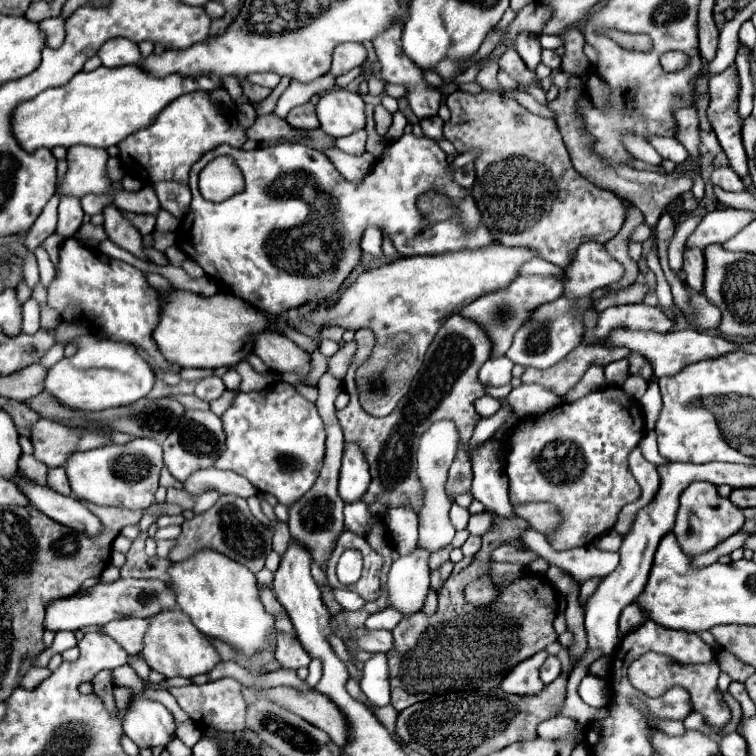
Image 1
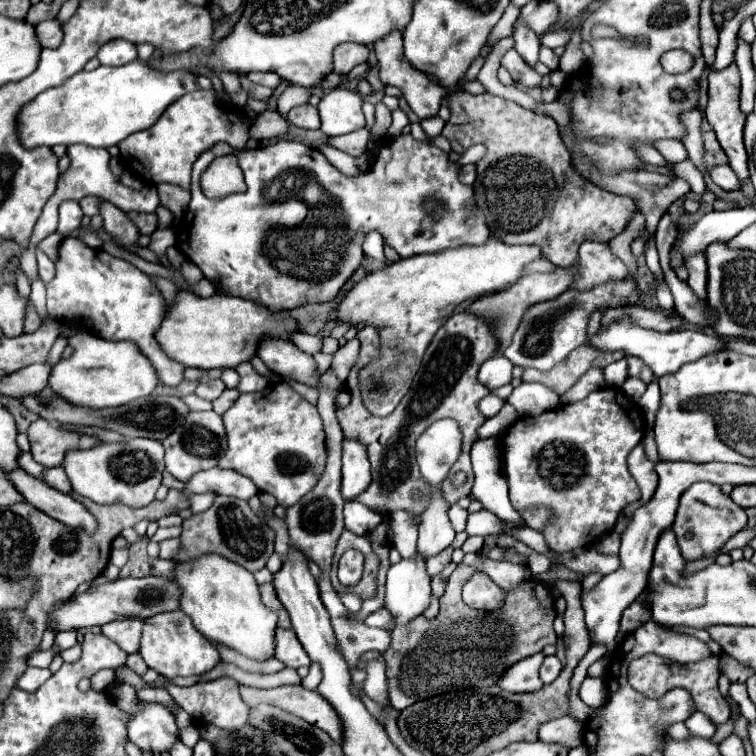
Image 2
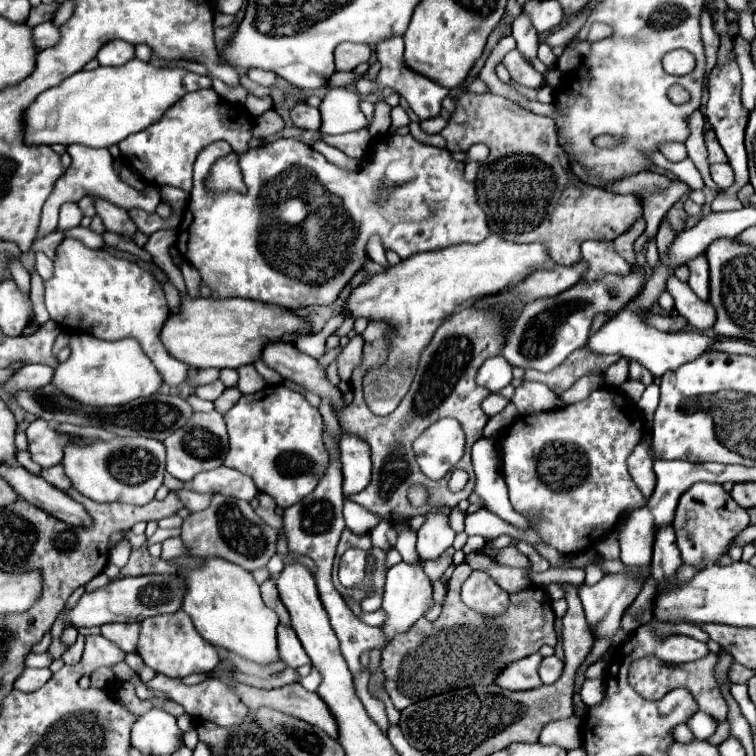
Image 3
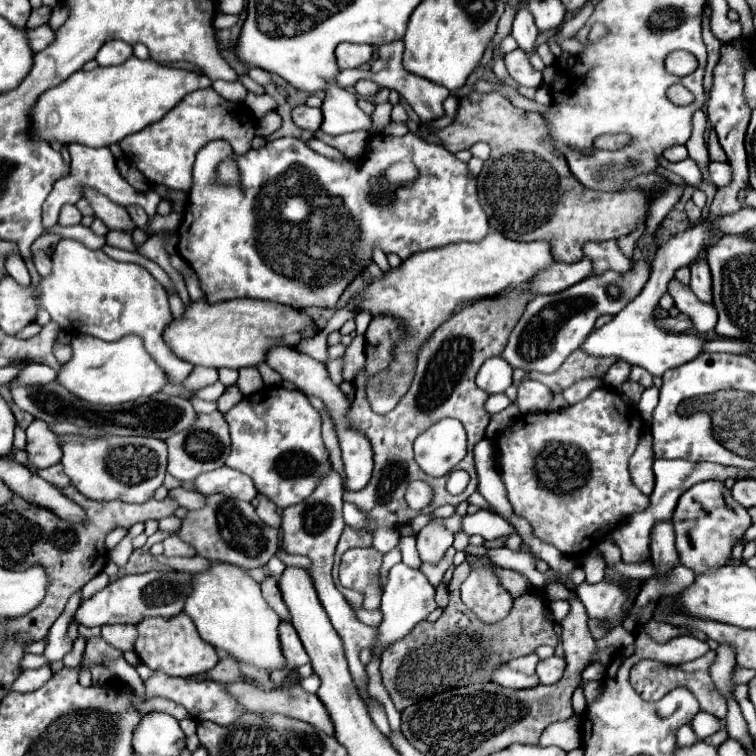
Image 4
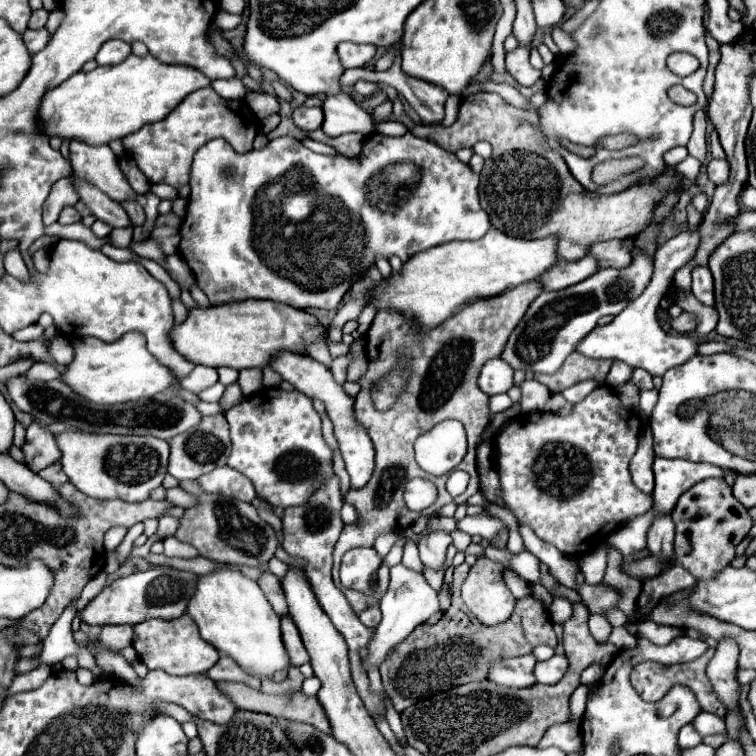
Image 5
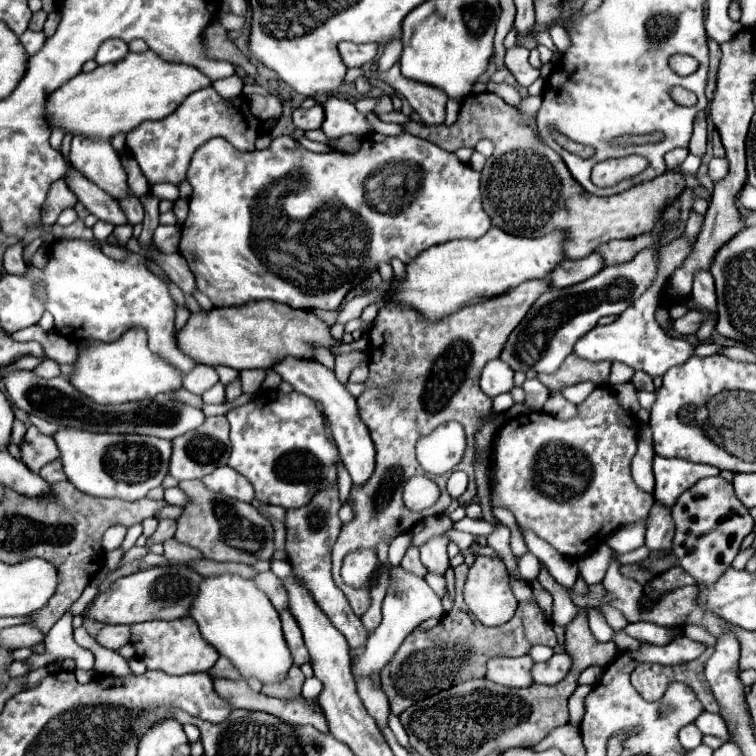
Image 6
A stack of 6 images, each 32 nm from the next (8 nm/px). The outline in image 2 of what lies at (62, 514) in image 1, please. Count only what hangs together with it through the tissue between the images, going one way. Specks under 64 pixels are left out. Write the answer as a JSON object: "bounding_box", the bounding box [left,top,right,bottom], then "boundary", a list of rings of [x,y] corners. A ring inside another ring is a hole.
{"bounding_box":[8,468,98,532],"boundary":[[[16,468],[14,472],[8,474],[8,480],[20,488],[20,494],[38,510],[42,510],[44,514],[52,516],[58,522],[64,522],[72,528],[80,528],[86,532],[94,532],[98,526],[96,518],[86,510],[84,504],[80,504],[78,500],[74,500],[68,494],[56,492],[54,488],[50,488],[46,482],[36,480],[32,476],[28,476],[22,468]]]}

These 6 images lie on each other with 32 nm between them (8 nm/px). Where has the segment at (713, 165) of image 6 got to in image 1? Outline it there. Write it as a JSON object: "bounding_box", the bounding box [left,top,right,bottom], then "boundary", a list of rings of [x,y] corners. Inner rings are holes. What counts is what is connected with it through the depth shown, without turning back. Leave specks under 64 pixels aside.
{"bounding_box":[712,168,746,192],"boundary":[[[716,168],[712,172],[712,184],[720,186],[722,190],[728,190],[728,192],[744,192],[746,190],[742,178],[736,176],[736,172],[732,172],[732,168]]]}

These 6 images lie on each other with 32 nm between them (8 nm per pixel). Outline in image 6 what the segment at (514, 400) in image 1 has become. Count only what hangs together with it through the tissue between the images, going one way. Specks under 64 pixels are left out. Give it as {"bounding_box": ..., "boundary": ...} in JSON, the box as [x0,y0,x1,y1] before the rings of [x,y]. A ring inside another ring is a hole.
{"bounding_box":[522,378,550,412],"boundary":[[[536,378],[526,380],[526,382],[522,384],[522,390],[524,390],[524,394],[526,394],[524,406],[526,406],[528,410],[534,410],[534,412],[540,412],[542,406],[544,406],[544,402],[550,398],[550,390],[544,388],[544,384],[540,384]]]}

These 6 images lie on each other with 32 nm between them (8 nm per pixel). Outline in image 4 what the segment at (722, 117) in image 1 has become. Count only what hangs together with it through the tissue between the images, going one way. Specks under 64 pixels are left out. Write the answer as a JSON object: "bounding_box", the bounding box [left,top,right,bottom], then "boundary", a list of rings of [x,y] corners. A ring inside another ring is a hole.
{"bounding_box":[706,48,750,216],"boundary":[[[724,48],[722,50],[722,60],[716,64],[714,68],[714,78],[712,78],[712,88],[710,88],[710,98],[706,104],[706,116],[708,122],[712,124],[712,128],[718,134],[718,140],[728,156],[728,164],[732,166],[732,184],[728,188],[718,188],[716,196],[712,200],[710,206],[710,216],[718,216],[724,212],[736,212],[742,208],[742,204],[738,202],[738,192],[748,186],[748,164],[746,164],[746,150],[744,150],[744,134],[746,134],[746,126],[750,120],[750,108],[744,102],[744,70],[742,70],[742,52],[736,48]]]}

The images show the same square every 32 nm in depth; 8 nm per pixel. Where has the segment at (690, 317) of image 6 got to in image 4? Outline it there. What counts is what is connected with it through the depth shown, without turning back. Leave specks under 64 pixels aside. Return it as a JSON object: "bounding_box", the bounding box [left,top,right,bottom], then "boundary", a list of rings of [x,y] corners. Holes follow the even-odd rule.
{"bounding_box":[654,314,692,332],"boundary":[[[678,314],[678,318],[672,318],[672,316],[654,318],[654,322],[656,322],[656,326],[660,326],[662,330],[668,330],[668,332],[686,332],[688,328],[692,328],[690,318],[684,314]]]}

